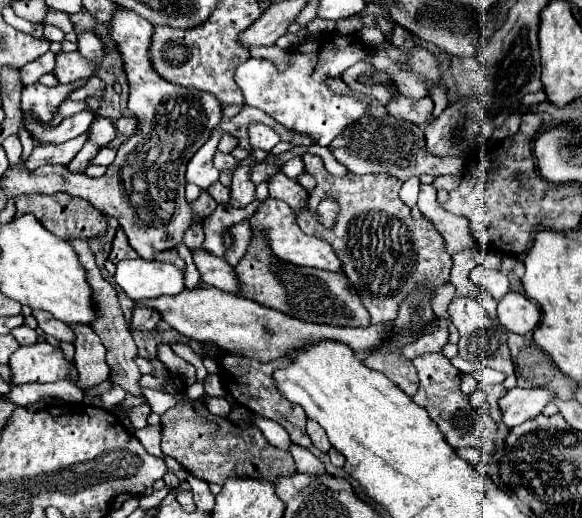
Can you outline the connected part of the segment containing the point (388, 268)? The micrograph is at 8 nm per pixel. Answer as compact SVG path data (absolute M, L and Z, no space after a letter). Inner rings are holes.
M304 154L302 162L304 162L304 172L312 174L316 178L316 188L310 194L310 198L315 195L318 197L318 202L324 198L338 200L340 202L340 216L338 216L338 222L332 230L324 230L324 228L320 228L320 224L316 220L316 212L310 211L312 208L309 202L304 209L294 212L296 224L306 234L322 236L322 240L332 244L338 260L342 262L342 272L346 274L350 284L354 284L354 290L360 294L362 304L366 306L366 310L372 316L372 324L384 324L384 322L394 320L398 304L414 290L414 286L418 282L424 282L428 288L438 288L450 280L452 258L444 248L444 240L425 218L419 220L410 218L410 208L398 196L398 190L402 186L400 180L396 180L388 174L368 174L368 176L354 176L352 174L350 178L336 178L336 176L326 172L322 158L312 156L312 154ZM356 212L368 212L368 224L356 224Z

